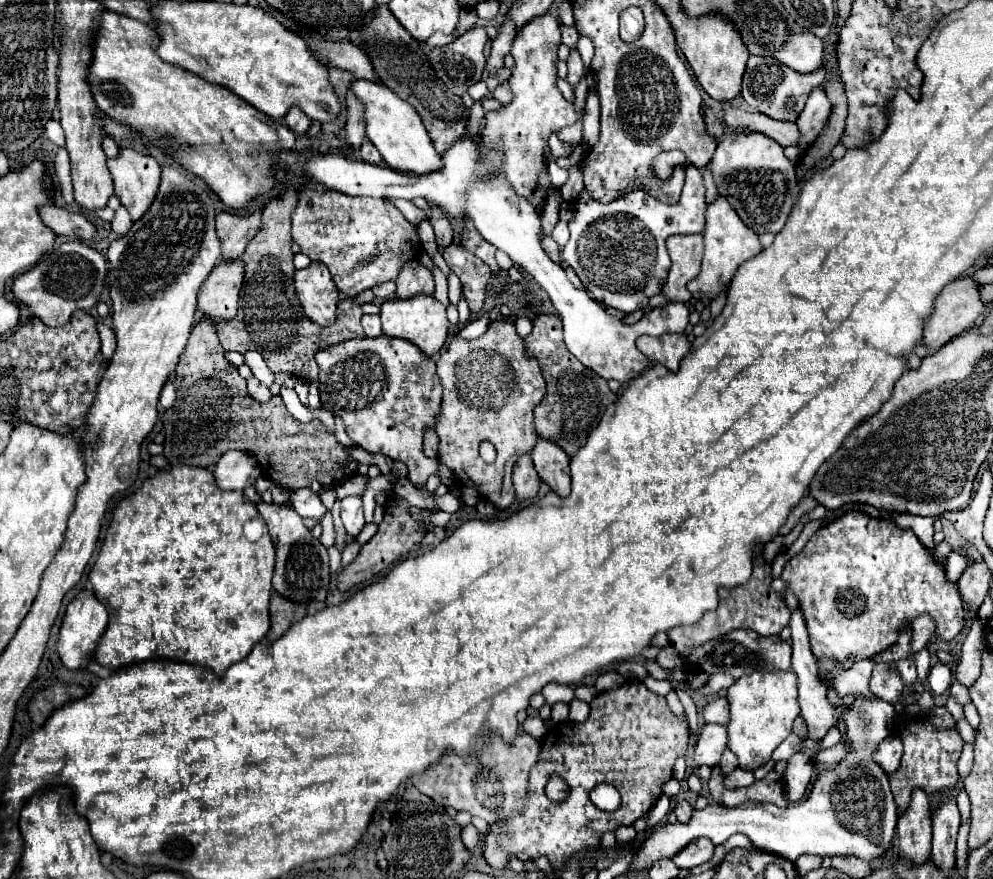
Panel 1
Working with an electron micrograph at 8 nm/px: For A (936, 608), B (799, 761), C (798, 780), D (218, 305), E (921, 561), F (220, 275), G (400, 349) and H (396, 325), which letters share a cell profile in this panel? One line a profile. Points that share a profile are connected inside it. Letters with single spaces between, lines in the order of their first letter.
A E
B C
D F
G
H

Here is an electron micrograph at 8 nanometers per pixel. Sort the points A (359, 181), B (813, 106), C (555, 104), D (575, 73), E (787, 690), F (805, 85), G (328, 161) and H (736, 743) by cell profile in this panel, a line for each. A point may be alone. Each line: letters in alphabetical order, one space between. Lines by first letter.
A G
B
C
D
E H
F

